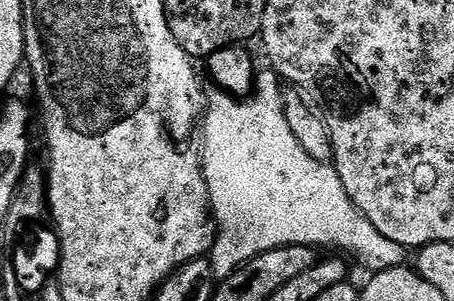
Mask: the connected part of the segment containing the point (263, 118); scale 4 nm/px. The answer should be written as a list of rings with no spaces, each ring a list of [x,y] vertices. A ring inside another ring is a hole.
[[[259,36],[246,45],[259,70],[254,92],[243,99],[223,91],[209,92],[202,118],[202,164],[215,229],[210,260],[216,278],[228,277],[250,259],[287,245],[333,245],[333,250],[353,253],[369,274],[401,268],[409,260],[409,250],[386,239],[358,211],[342,187],[335,164],[306,155],[294,139],[284,114],[282,82],[269,67],[266,43]]]

